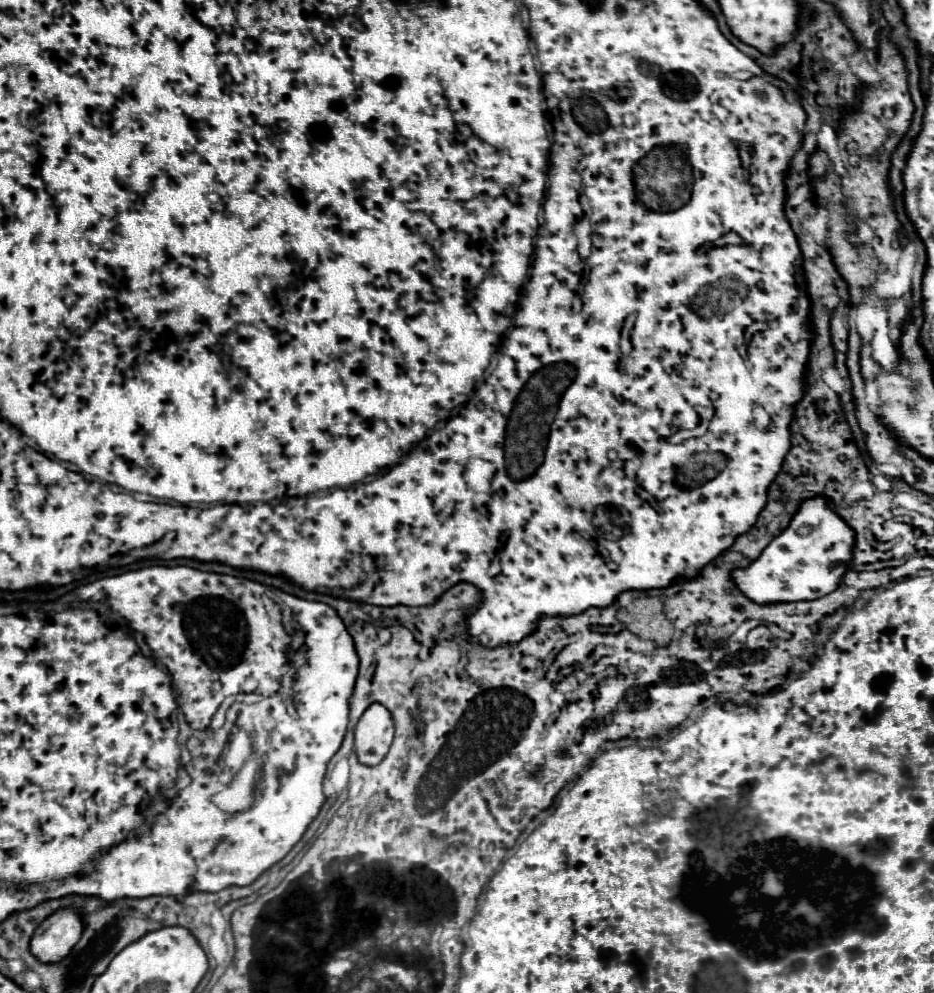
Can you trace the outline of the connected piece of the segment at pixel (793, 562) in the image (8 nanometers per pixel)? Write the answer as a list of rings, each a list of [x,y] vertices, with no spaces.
[[[825,495],[805,499],[791,523],[777,535],[757,561],[747,569],[735,569],[735,585],[755,603],[819,599],[839,587],[853,559],[855,531],[833,509]]]

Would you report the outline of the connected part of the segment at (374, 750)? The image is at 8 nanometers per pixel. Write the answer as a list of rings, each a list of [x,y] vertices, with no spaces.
[[[373,701],[361,715],[355,727],[355,751],[363,765],[377,765],[389,751],[393,741],[393,715],[391,711]]]

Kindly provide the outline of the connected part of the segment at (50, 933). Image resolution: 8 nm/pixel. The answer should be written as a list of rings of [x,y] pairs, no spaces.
[[[75,907],[57,909],[33,933],[31,953],[43,963],[59,963],[83,935],[83,917]]]

